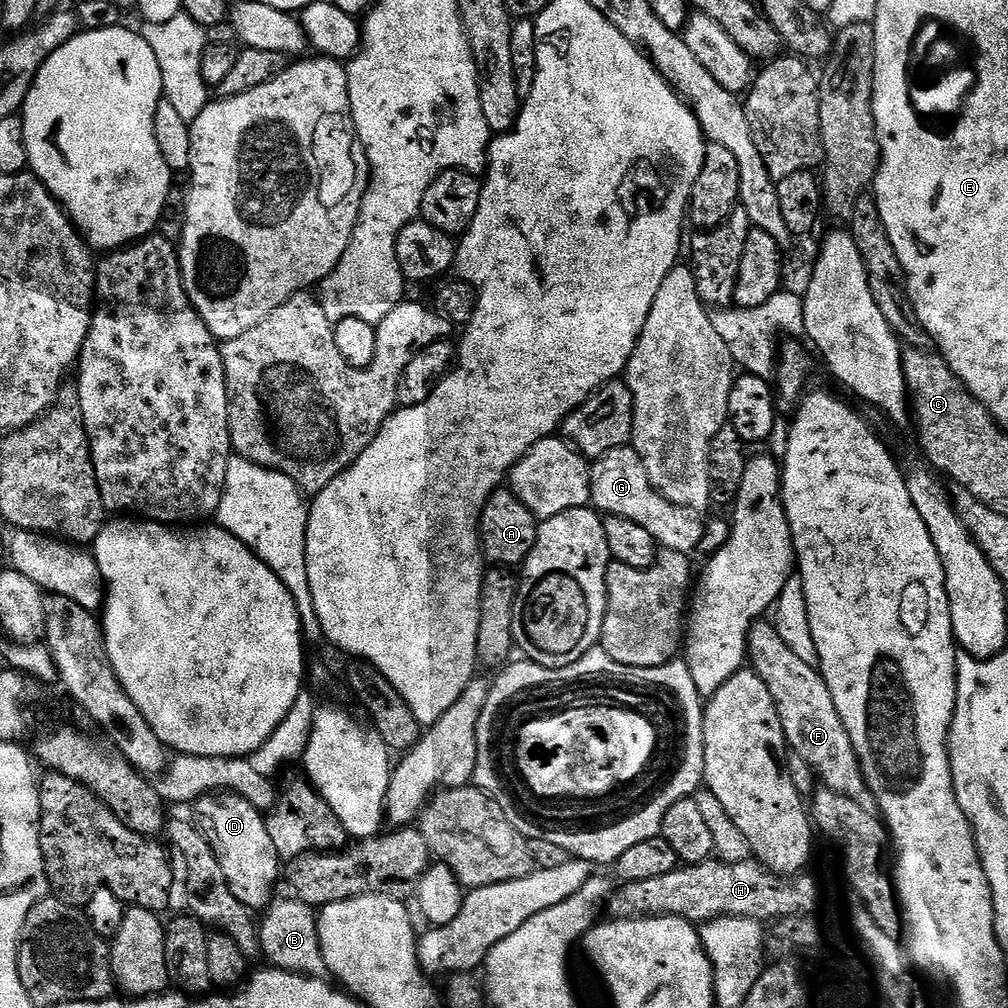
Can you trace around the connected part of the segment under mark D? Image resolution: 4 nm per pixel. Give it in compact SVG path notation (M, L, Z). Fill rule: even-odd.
M211 792L209 796L203 796L201 800L196 801L194 811L196 811L195 819L198 821L200 831L210 842L210 846L218 858L218 866L222 866L222 874L226 874L230 894L234 894L234 898L238 898L238 902L242 902L242 906L246 906L250 910L267 909L273 903L272 891L275 890L276 883L279 880L281 883L282 880L282 868L280 872L282 858L268 833L265 813L250 806L250 802L246 802L246 798L233 792Z

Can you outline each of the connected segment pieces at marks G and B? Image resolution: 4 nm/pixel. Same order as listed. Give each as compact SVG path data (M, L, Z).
M631 446L610 450L610 454L601 456L595 461L592 468L592 504L595 511L601 514L625 516L630 518L630 522L638 522L638 526L650 530L650 534L656 539L660 548L669 548L670 550L692 554L697 551L703 540L705 521L700 521L701 517L693 512L691 508L679 508L677 504L670 502L653 486L644 469L644 459Z
M295 898L287 899L281 904L273 903L263 913L264 921L262 919L259 921L258 935L263 959L268 959L267 963L271 967L283 968L286 972L297 972L299 976L327 977L329 970L326 958L322 958L317 909Z

